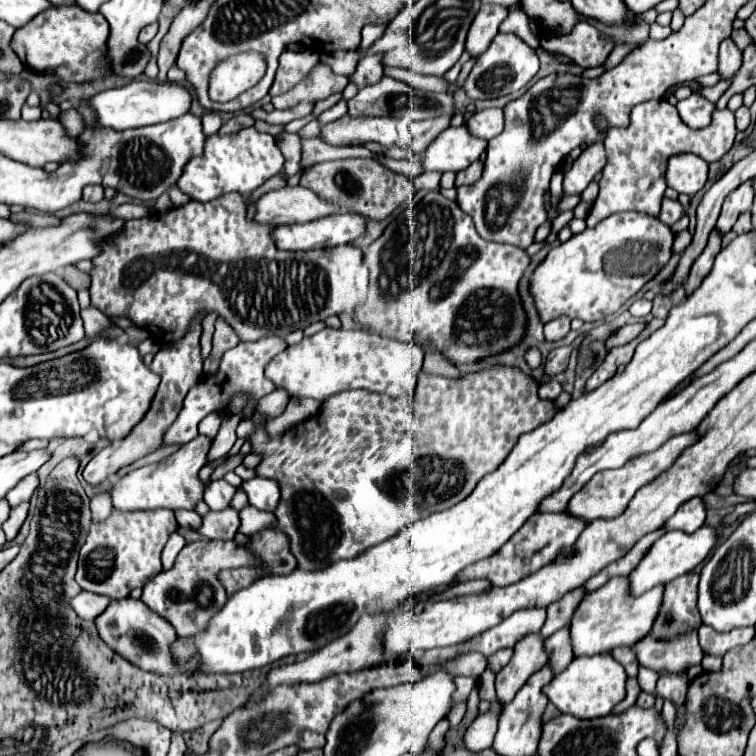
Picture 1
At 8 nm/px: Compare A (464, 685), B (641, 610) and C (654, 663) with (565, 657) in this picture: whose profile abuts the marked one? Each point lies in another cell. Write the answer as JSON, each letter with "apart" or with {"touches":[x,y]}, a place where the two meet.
{"A":"apart","B":{"touches":[569,641]},"C":"apart"}

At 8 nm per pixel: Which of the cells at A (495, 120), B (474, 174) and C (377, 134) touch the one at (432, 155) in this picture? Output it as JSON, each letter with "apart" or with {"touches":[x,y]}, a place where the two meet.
{"A":{"touches":[473,135]},"B":{"touches":[469,165]},"C":"apart"}

